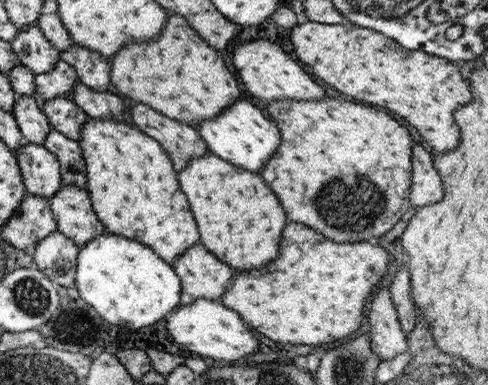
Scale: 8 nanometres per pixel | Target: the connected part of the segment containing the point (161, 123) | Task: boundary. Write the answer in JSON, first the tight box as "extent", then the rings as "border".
{"extent":[131,103,209,171],"border":[[[137,103],[131,109],[131,121],[138,130],[159,141],[159,145],[169,155],[175,171],[183,169],[191,157],[199,157],[209,152],[200,135],[190,125],[167,119],[149,109],[147,105]]]}

